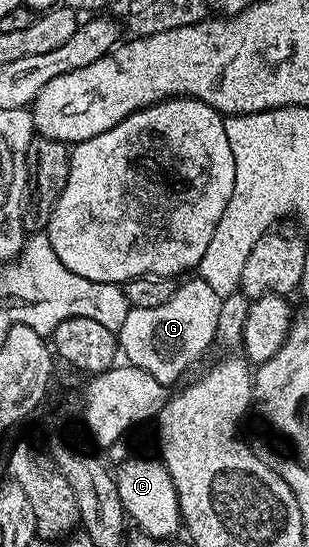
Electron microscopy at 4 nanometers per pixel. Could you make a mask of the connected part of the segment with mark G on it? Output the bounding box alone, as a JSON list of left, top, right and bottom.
[116,278,223,385]

